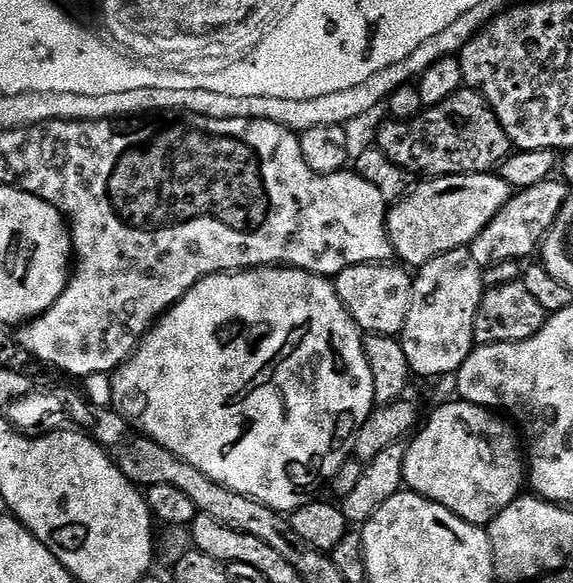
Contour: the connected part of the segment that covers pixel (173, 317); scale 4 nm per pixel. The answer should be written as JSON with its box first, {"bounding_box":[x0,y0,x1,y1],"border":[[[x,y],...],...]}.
{"bounding_box":[111,265,376,515],"border":[[[265,265],[259,269],[242,269],[234,273],[215,273],[201,279],[152,326],[136,352],[116,370],[111,381],[111,404],[139,433],[154,439],[159,445],[166,447],[166,451],[174,451],[178,459],[190,463],[190,467],[198,467],[202,475],[214,479],[219,485],[253,497],[266,507],[285,515],[291,515],[298,507],[310,504],[319,494],[316,492],[331,482],[338,467],[350,460],[354,453],[356,433],[366,423],[376,405],[374,375],[370,375],[370,363],[366,363],[362,331],[346,311],[335,284],[327,277],[283,265]]]}

